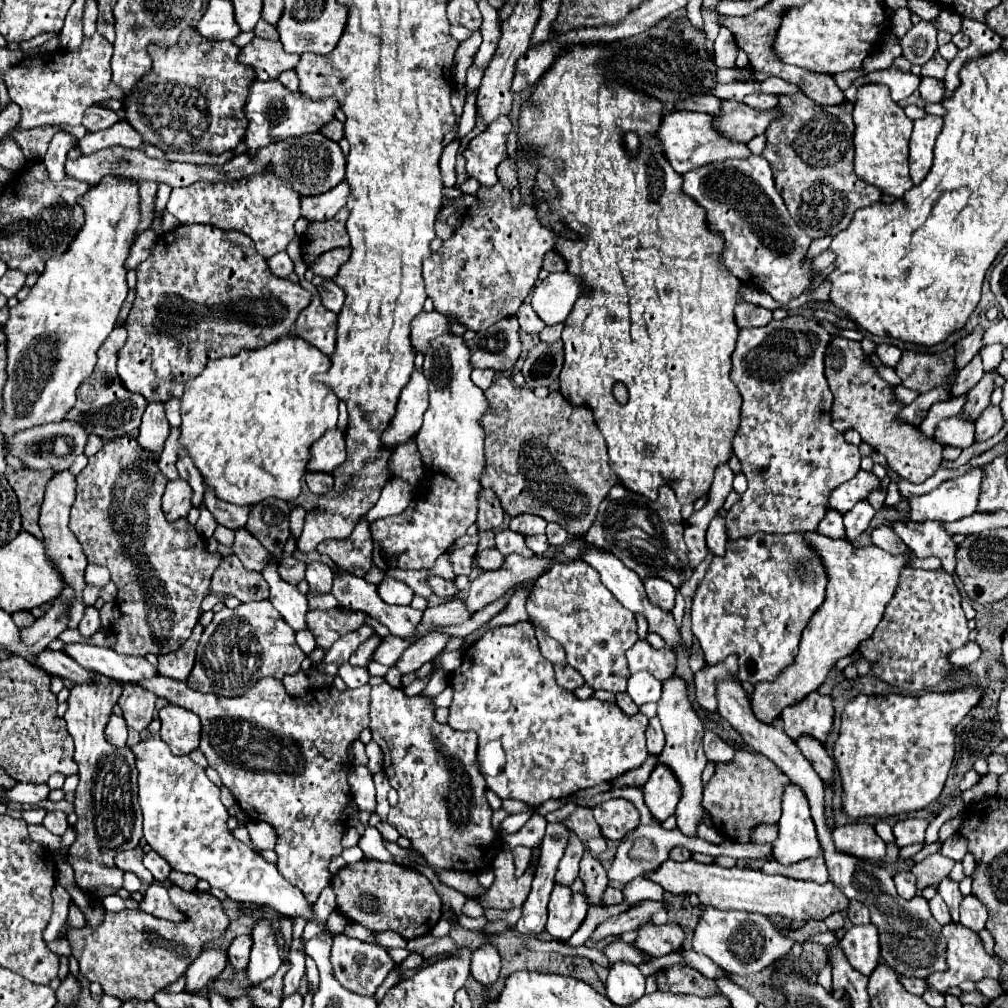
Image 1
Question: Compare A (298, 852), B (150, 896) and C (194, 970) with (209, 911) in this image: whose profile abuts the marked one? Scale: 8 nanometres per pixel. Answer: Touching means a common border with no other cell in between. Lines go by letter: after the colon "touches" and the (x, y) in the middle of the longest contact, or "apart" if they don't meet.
A: apart
B: touches (166, 918)
C: touches (196, 958)

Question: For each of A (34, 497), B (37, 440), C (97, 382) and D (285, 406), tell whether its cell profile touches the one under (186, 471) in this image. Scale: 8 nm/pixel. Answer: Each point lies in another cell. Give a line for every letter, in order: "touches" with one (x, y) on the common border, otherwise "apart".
A: apart
B: apart
C: apart
D: touches (195, 466)

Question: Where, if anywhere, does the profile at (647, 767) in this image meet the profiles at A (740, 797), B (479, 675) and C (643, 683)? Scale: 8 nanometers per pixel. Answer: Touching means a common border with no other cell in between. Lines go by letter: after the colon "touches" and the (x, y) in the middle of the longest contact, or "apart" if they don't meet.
A: apart
B: touches (631, 769)
C: apart

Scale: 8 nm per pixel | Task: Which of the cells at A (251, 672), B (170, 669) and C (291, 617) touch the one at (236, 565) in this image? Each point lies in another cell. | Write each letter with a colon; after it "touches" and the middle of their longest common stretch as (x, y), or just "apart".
A: touches (255, 600)
B: apart
C: touches (266, 583)

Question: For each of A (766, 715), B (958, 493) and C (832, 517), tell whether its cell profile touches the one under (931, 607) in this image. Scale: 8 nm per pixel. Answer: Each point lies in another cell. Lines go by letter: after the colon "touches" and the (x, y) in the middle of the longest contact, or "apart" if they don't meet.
A: touches (885, 609)
B: apart
C: apart

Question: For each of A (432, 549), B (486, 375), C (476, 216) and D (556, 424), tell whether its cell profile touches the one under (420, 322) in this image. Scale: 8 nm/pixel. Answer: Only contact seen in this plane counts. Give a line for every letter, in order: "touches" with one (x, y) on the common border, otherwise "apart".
A: touches (436, 338)
B: apart
C: touches (445, 314)
D: apart

